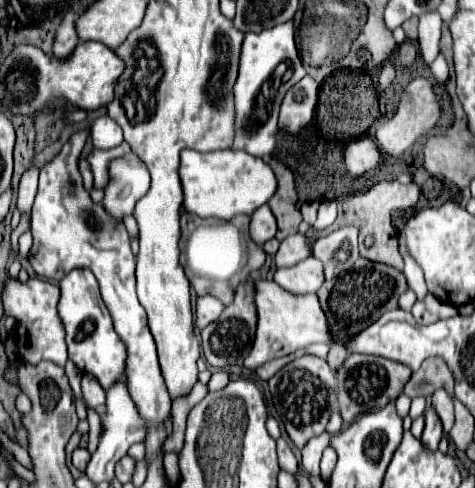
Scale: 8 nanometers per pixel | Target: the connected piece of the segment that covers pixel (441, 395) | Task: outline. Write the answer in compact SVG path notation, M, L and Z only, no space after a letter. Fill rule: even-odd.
M444 388L436 390L432 396L432 404L436 406L436 412L440 414L442 424L444 424L444 432L448 434L454 426L454 402L452 402L450 394Z

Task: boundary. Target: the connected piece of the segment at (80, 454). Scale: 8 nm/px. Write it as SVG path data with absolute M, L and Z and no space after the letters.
M76 448L76 450L72 452L72 464L74 464L74 468L78 468L80 472L86 470L88 462L90 462L90 454L88 454L86 448Z

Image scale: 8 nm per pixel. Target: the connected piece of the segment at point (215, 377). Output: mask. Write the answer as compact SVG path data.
M218 370L218 372L212 374L212 380L208 382L208 388L210 388L212 392L216 392L216 390L222 390L228 382L230 382L230 374L224 372L224 370Z

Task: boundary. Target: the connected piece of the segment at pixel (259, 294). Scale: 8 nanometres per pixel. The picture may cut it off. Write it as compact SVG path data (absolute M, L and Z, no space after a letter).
M254 280L254 304L258 312L258 330L252 352L244 360L244 366L250 370L260 368L268 360L288 356L300 348L306 348L312 342L330 342L328 324L320 304L316 302L316 294L296 296L282 290L274 280Z

